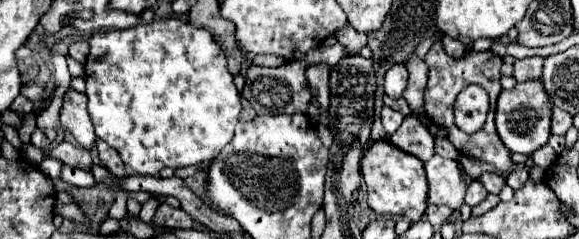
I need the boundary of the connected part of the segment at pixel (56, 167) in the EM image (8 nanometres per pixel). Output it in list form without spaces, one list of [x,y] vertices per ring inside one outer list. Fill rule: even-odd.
[[[46,158],[41,162],[39,168],[47,176],[54,179],[60,177],[62,162],[55,158]]]

